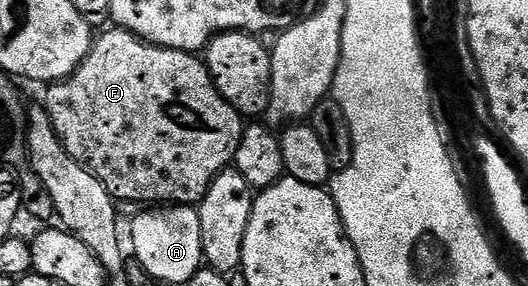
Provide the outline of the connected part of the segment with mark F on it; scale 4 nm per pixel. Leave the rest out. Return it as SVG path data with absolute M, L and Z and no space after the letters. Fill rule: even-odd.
M116 26L102 31L94 39L93 49L87 54L87 58L65 80L58 80L46 87L43 107L45 113L51 118L53 129L63 142L67 154L75 158L80 164L84 164L90 172L103 182L103 186L113 195L114 201L134 200L139 206L170 206L170 205L200 205L201 199L207 194L211 182L217 175L233 163L233 155L241 141L241 129L243 117L236 112L231 105L219 94L219 90L213 84L213 75L209 73L204 59L198 58L191 52L180 52L170 48L160 48L154 44L146 44L137 39L135 34L125 32Z

